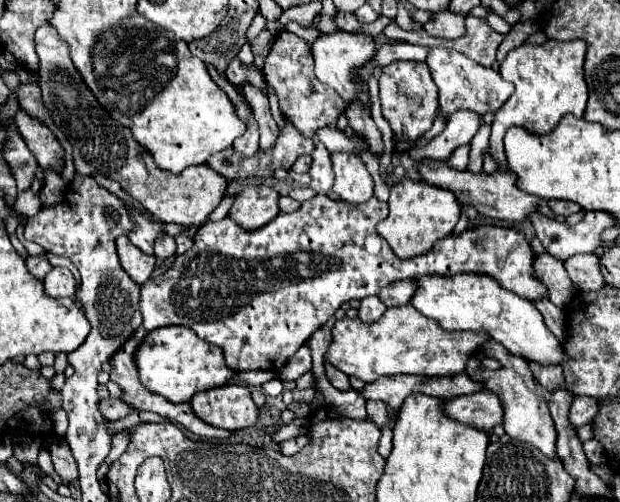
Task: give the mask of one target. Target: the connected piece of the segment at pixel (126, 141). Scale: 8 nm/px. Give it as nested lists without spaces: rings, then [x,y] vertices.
[[[41,26],[37,30],[35,50],[39,56],[41,98],[49,116],[73,146],[75,172],[83,176],[101,174],[109,180],[117,180],[127,194],[163,222],[181,226],[203,224],[209,212],[213,212],[223,200],[227,180],[207,164],[185,168],[183,174],[169,174],[167,170],[157,168],[153,156],[149,156],[143,146],[137,146],[135,138],[131,138],[131,130],[113,120],[97,98],[93,98],[93,92],[85,86],[85,80],[77,74],[73,60],[69,58],[69,48],[53,26]]]

